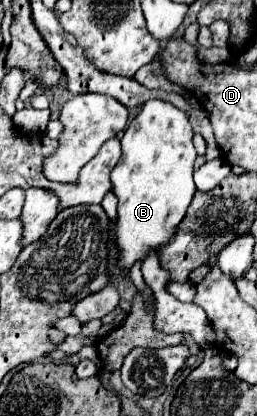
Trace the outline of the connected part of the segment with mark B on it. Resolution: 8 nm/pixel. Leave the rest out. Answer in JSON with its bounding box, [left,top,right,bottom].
[110,100,196,272]

